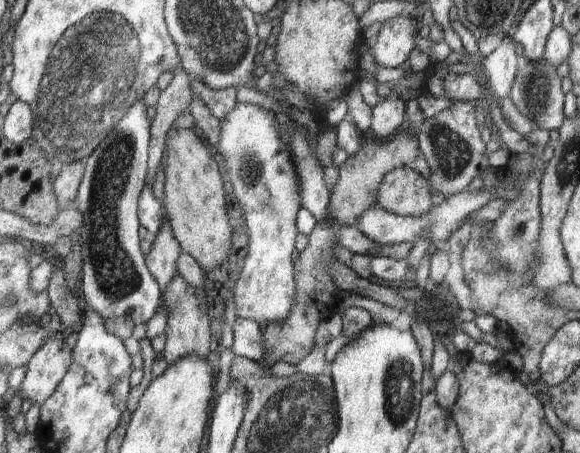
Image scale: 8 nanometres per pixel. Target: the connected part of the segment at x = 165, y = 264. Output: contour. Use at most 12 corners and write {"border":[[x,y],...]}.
{"border":[[167,212],[150,237],[145,264],[163,292],[178,274],[183,249]]}

